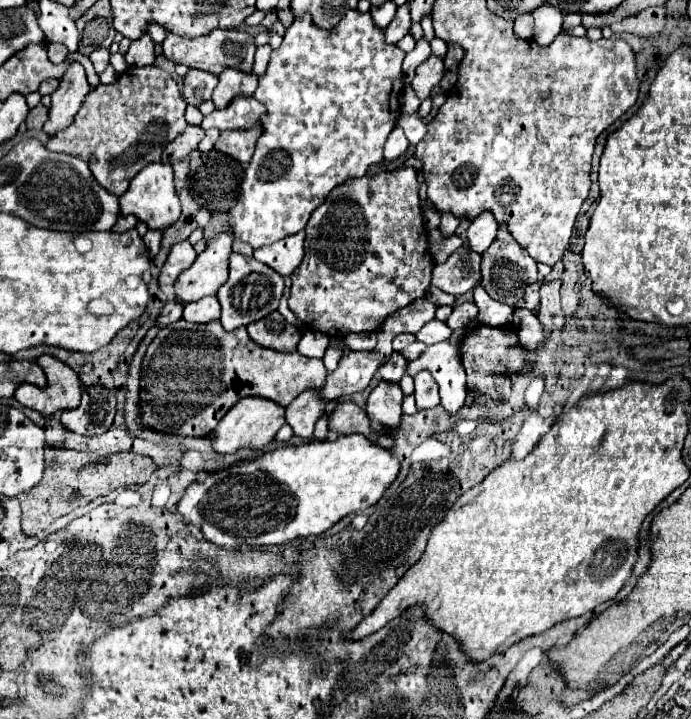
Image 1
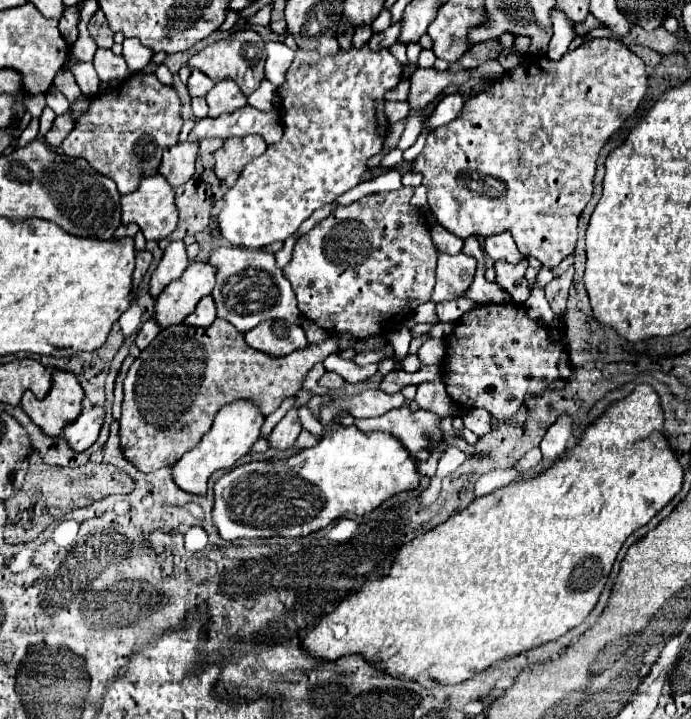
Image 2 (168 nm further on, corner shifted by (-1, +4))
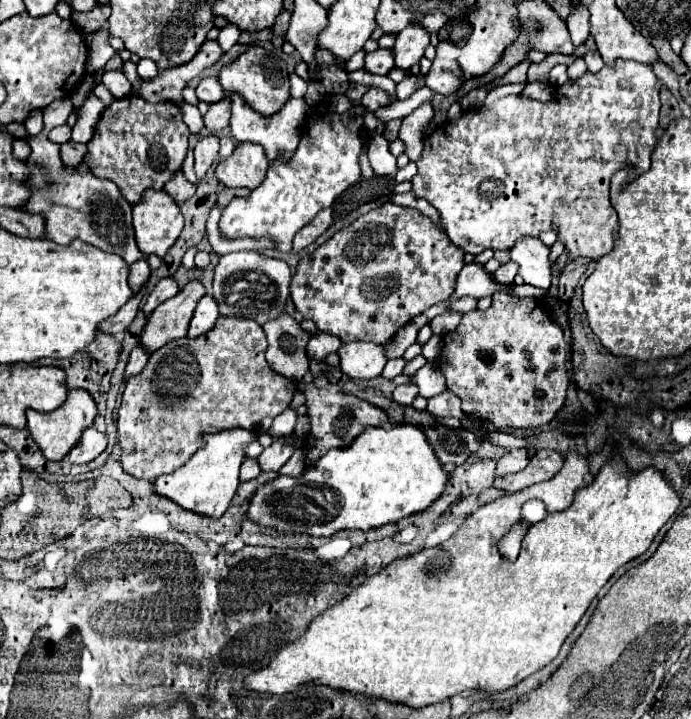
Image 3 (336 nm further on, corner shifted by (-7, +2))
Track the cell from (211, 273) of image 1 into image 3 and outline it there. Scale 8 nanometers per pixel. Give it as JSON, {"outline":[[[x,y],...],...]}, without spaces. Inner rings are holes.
{"outline":[[[191,279],[175,297],[163,301],[151,315],[141,333],[141,345],[153,353],[167,341],[187,335],[189,321],[195,305],[205,295],[205,287],[199,279]]]}

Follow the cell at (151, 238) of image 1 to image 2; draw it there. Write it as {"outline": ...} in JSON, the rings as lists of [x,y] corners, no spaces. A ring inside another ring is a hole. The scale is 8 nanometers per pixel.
{"outline":[[[139,251],[139,253],[137,253],[137,257],[135,257],[135,271],[133,271],[133,291],[137,291],[143,275],[145,275],[147,269],[149,269],[151,259],[153,259],[151,251]]]}

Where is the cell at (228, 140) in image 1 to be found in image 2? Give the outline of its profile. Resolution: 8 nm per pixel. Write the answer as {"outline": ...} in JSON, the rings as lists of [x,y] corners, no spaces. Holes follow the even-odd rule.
{"outline":[[[247,135],[245,139],[227,139],[221,149],[213,153],[215,175],[225,181],[231,173],[241,173],[243,167],[265,151],[267,143],[257,139],[257,135]]]}

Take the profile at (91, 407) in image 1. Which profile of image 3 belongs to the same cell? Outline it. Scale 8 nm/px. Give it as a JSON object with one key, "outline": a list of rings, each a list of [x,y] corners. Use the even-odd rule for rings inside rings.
{"outline":[[[95,425],[87,427],[83,431],[83,437],[79,439],[79,445],[75,445],[75,449],[71,449],[71,453],[67,455],[67,459],[71,463],[89,463],[93,461],[103,449],[107,447],[107,437],[105,433],[99,433],[95,429]]]}

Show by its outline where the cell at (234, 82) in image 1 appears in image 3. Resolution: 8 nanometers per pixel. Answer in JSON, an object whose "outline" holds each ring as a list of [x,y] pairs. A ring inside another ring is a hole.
{"outline":[[[227,97],[211,105],[209,111],[203,115],[203,121],[209,133],[225,131],[229,127],[229,119],[231,119],[231,101],[227,101]]]}

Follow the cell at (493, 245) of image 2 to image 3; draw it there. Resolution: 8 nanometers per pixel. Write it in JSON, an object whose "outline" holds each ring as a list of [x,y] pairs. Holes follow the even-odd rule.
{"outline":[[[521,237],[509,249],[511,261],[515,261],[521,269],[521,277],[527,285],[549,289],[551,285],[551,263],[547,259],[549,247],[545,247],[537,237]]]}

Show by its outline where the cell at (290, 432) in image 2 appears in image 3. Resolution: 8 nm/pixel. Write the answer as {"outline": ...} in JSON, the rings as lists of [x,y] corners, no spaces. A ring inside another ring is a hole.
{"outline":[[[283,435],[275,439],[269,447],[265,447],[257,459],[263,471],[279,471],[289,461],[293,451],[293,435]]]}

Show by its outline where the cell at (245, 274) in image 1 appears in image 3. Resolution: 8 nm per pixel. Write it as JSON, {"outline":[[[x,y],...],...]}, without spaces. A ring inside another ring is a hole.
{"outline":[[[235,251],[221,255],[215,265],[213,297],[219,305],[219,313],[225,317],[253,319],[259,325],[273,321],[285,313],[285,303],[289,297],[291,269],[283,259],[273,259],[257,251]]]}

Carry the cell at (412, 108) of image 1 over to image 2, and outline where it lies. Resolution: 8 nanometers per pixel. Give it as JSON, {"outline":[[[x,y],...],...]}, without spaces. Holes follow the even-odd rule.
{"outline":[[[401,81],[397,87],[385,93],[385,101],[405,101],[407,95],[409,95],[409,83]]]}

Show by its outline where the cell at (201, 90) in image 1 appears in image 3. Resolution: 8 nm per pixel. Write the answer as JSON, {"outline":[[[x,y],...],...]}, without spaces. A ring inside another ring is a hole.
{"outline":[[[203,77],[197,85],[197,97],[201,101],[207,101],[207,103],[215,103],[219,99],[223,99],[223,89],[219,85],[219,81],[215,77]]]}

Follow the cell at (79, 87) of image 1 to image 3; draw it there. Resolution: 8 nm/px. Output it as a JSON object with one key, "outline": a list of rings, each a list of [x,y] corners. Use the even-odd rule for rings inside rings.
{"outline":[[[67,141],[67,143],[61,143],[59,147],[61,147],[61,161],[65,163],[67,169],[75,169],[83,161],[83,155],[85,155],[83,143]]]}

